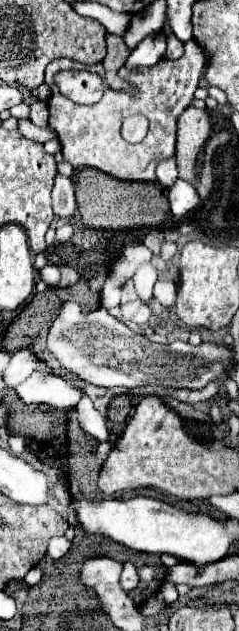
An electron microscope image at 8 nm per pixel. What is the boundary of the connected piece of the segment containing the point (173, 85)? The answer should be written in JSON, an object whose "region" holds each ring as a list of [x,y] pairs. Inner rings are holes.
{"region":[[[189,40],[185,42],[185,54],[179,58],[179,60],[167,60],[167,58],[161,58],[155,66],[149,66],[149,68],[133,68],[133,70],[127,70],[125,66],[119,70],[119,78],[131,82],[137,86],[137,94],[135,96],[129,96],[125,92],[115,92],[111,90],[107,84],[105,84],[105,94],[103,98],[97,102],[97,104],[91,104],[91,106],[83,106],[83,104],[75,104],[71,102],[69,98],[65,98],[57,86],[53,84],[53,76],[55,72],[59,70],[87,70],[87,72],[95,72],[99,74],[103,80],[105,80],[105,72],[103,72],[103,66],[101,64],[79,64],[79,62],[73,62],[73,60],[53,60],[47,70],[45,70],[45,84],[51,88],[51,98],[49,98],[49,126],[57,132],[59,136],[59,142],[63,146],[63,158],[73,166],[73,168],[85,168],[85,166],[91,166],[91,168],[97,168],[113,178],[119,178],[119,180],[129,180],[129,182],[155,182],[155,166],[165,160],[165,158],[173,158],[175,156],[175,140],[177,140],[177,118],[181,116],[181,112],[191,104],[193,100],[193,92],[197,90],[197,84],[199,84],[199,76],[203,72],[203,54],[197,46],[195,40]],[[133,114],[141,114],[141,116],[147,116],[149,120],[149,132],[147,136],[139,142],[139,144],[129,144],[123,140],[121,136],[121,122],[123,118],[127,116],[133,116]]]}

